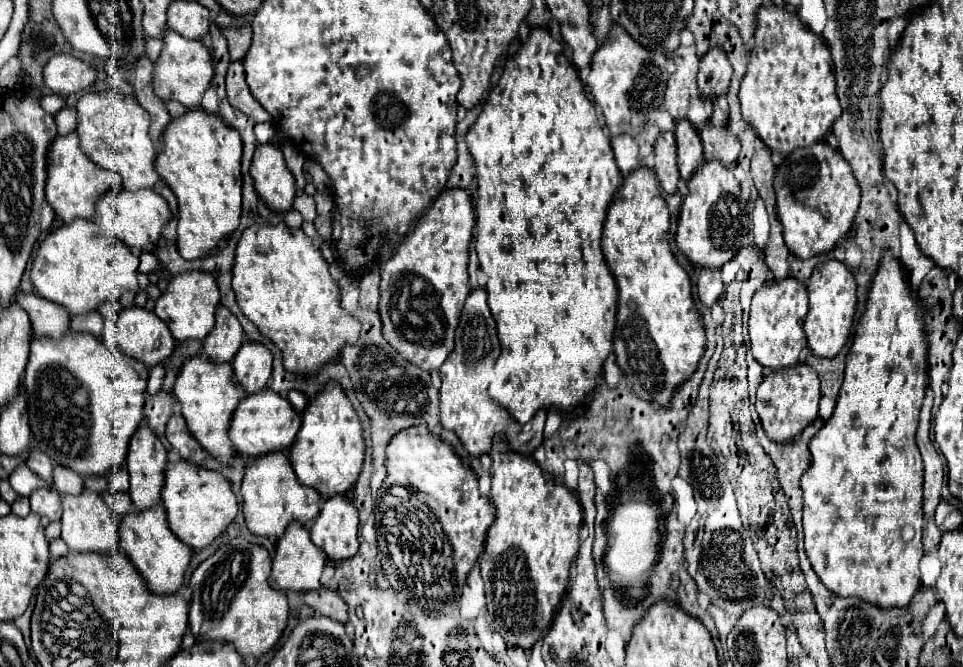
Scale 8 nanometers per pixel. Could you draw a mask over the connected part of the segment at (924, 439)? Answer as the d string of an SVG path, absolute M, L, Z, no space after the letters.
M928 385L926 397L922 403L922 411L920 411L920 425L918 425L918 433L916 433L916 443L918 443L918 449L924 459L924 517L926 519L934 517L934 509L940 503L940 489L942 489L942 479L944 479L942 459L938 457L938 453L930 441L932 401L934 401L934 391Z

